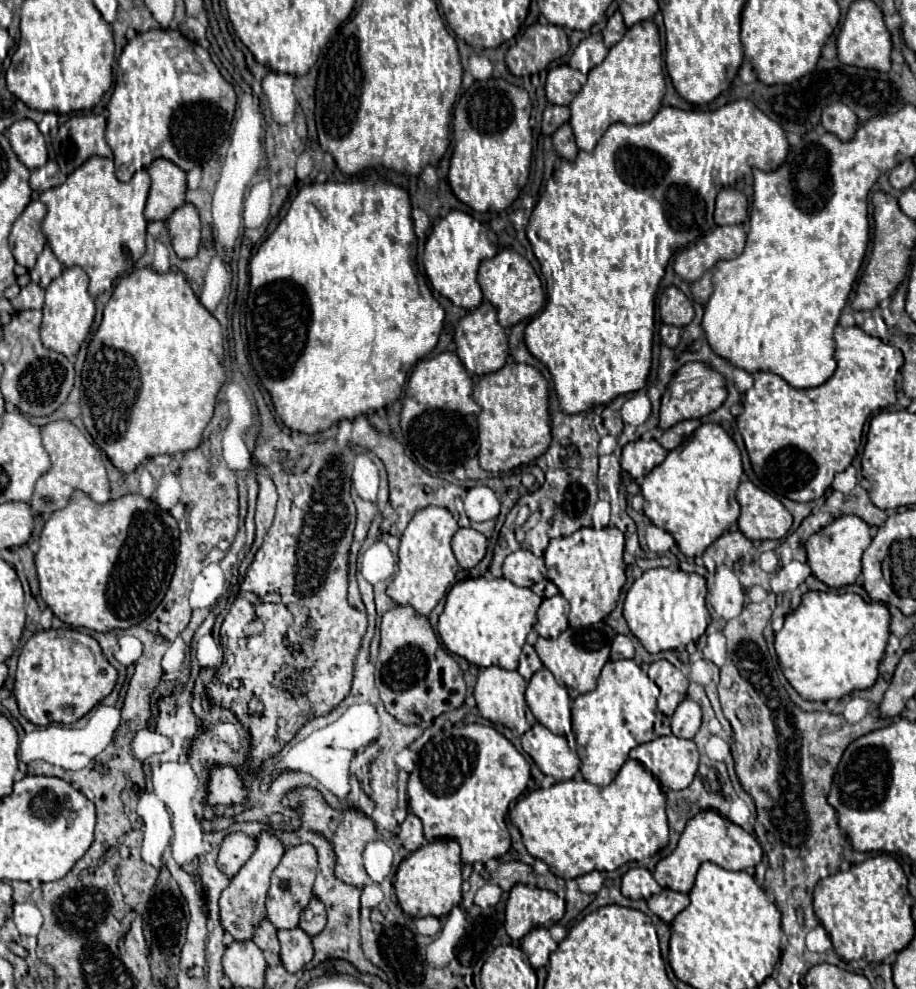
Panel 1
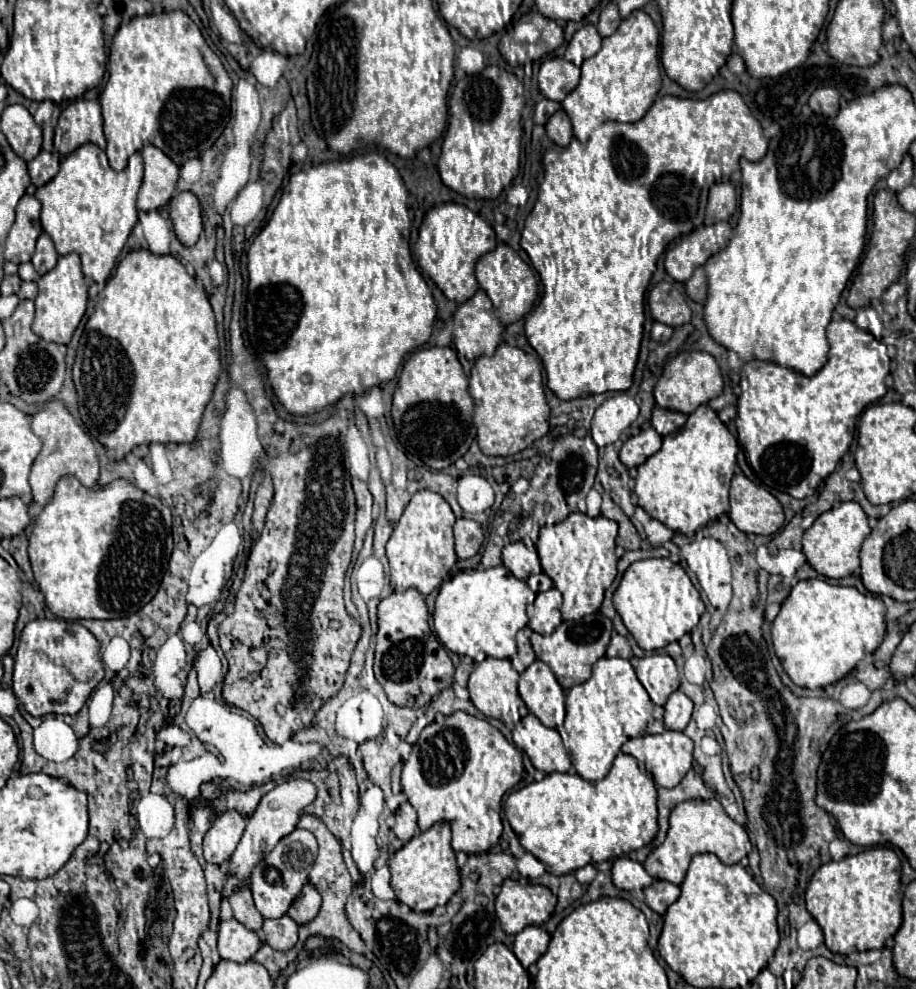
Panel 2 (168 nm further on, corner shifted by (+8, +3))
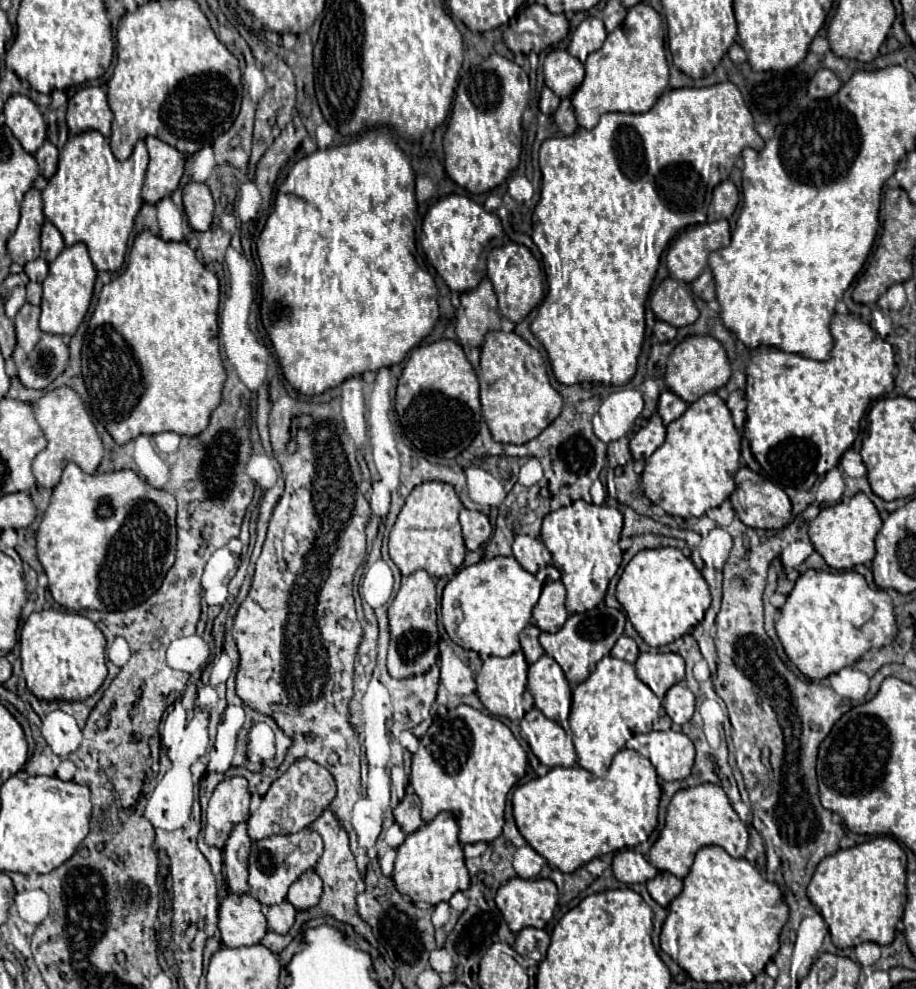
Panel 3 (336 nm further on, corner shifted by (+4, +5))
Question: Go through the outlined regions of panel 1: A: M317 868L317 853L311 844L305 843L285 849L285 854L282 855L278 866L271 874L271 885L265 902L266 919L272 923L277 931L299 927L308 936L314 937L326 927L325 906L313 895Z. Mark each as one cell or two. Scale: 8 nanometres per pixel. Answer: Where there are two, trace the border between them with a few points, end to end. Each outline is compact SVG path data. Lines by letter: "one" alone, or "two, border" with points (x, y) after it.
A: two, border (313, 895), (299, 915), (299, 926)

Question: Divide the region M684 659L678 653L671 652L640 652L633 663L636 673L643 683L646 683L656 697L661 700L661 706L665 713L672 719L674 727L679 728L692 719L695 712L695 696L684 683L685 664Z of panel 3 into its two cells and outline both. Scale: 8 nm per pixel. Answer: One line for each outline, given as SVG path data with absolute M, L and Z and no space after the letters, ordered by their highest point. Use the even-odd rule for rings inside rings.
M640 652L633 664L641 681L663 700L672 685L684 683L684 663L678 653Z
M685 683L672 685L663 700L661 706L665 709L665 713L672 719L674 727L679 728L692 719L695 712L695 696Z

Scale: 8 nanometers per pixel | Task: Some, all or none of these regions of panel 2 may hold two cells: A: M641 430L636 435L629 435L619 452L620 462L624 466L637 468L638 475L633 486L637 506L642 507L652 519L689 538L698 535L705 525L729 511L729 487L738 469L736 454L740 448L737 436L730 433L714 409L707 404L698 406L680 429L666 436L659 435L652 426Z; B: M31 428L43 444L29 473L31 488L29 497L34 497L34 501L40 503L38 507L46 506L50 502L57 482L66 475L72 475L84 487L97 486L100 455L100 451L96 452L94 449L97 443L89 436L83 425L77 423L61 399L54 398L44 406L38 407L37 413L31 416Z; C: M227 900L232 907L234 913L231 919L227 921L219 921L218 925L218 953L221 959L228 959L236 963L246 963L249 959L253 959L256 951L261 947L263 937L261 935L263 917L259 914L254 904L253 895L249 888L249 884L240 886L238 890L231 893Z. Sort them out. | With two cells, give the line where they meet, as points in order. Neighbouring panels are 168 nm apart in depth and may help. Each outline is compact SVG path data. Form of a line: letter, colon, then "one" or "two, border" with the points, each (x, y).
A: two, border (663, 436), (659, 449), (637, 468)
B: one
C: two, border (233, 918), (247, 926), (260, 933)

